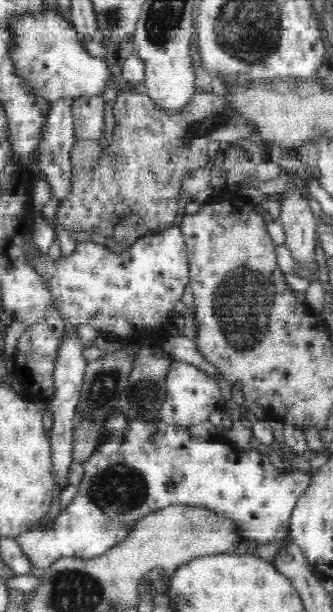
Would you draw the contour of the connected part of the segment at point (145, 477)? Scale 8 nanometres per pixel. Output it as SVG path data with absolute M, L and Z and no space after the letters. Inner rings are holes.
M119 410L107 417L105 434L99 448L93 452L84 468L83 480L78 484L78 492L67 508L59 513L53 523L41 520L39 526L30 532L23 532L16 542L24 554L33 562L35 573L44 572L59 558L91 559L121 544L132 532L135 524L145 516L153 514L173 504L204 506L218 515L232 518L238 524L241 540L251 539L258 545L269 541L290 537L290 518L297 500L304 495L311 482L311 476L296 469L286 473L277 469L267 454L249 448L249 456L239 456L229 444L207 442L193 438L189 428L177 423L145 422L144 416L129 419ZM173 482L175 488L169 490L167 484Z

